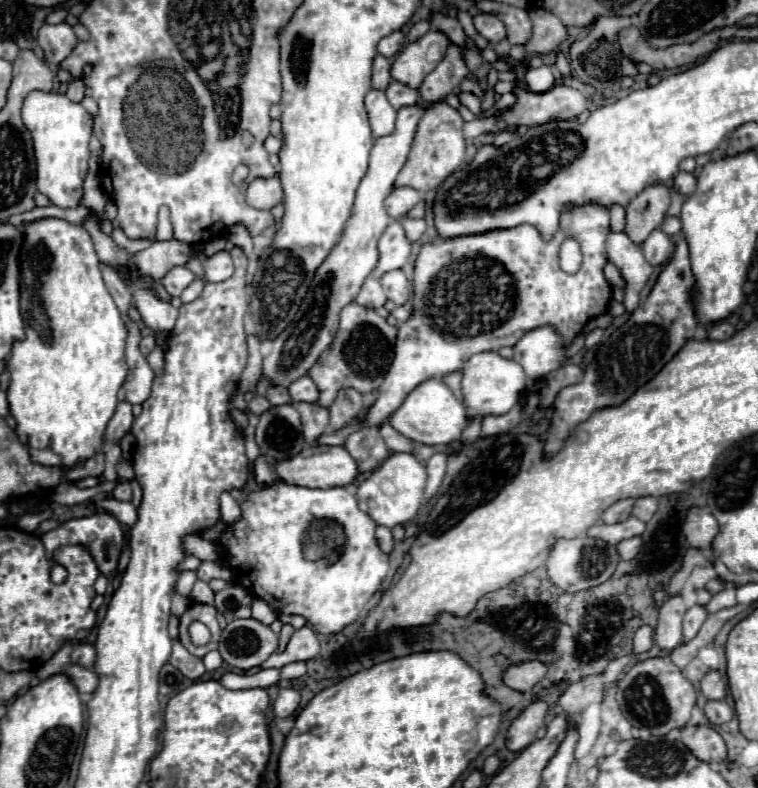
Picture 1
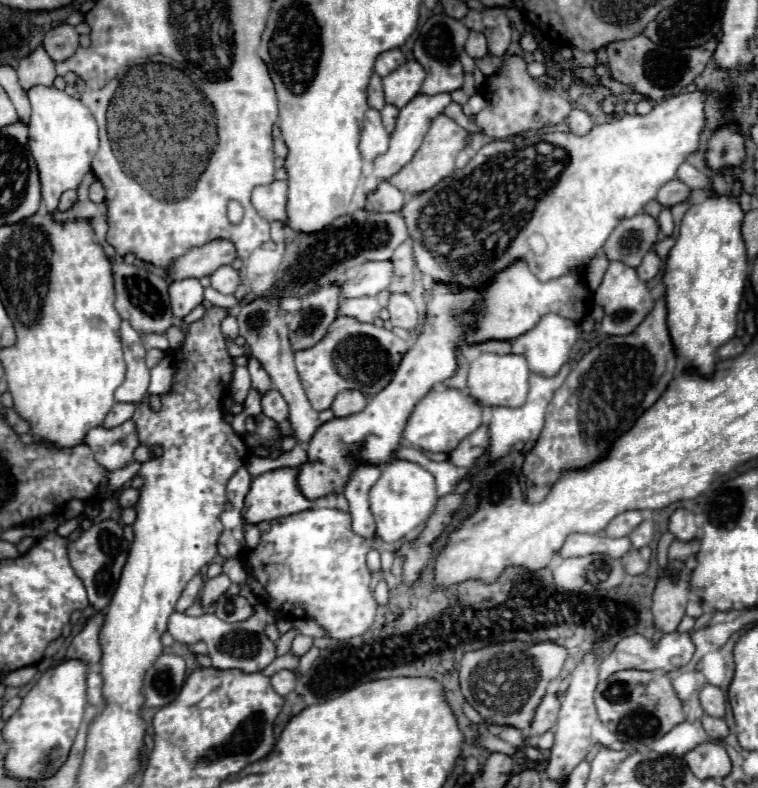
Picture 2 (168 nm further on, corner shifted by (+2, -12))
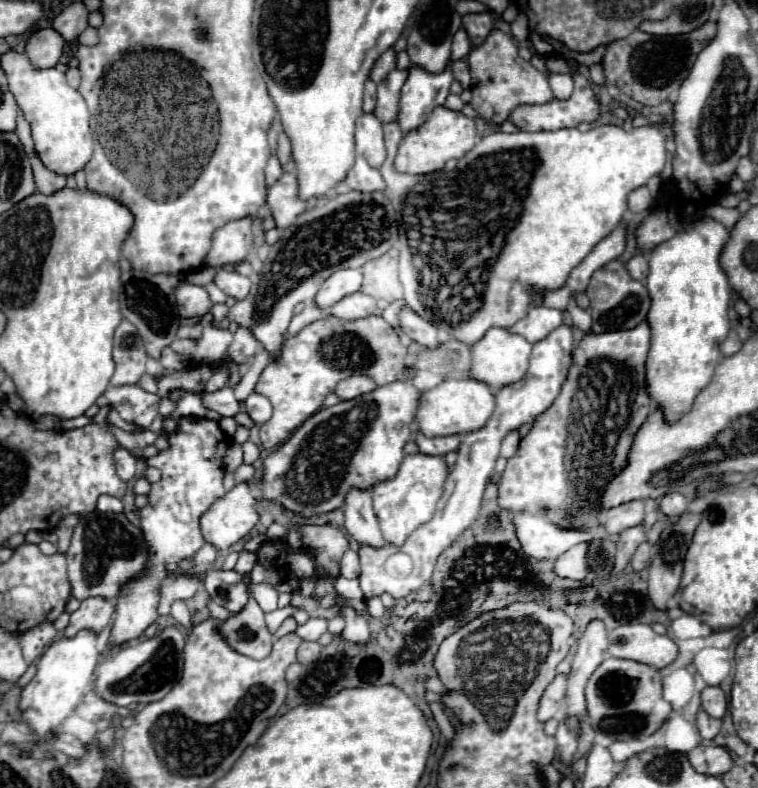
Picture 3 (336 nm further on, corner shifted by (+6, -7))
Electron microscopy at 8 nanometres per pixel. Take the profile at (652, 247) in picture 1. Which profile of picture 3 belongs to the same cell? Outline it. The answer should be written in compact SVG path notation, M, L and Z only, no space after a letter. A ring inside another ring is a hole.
M634 255L628 263L628 273L636 279L636 281L644 281L648 275L648 259L644 255Z

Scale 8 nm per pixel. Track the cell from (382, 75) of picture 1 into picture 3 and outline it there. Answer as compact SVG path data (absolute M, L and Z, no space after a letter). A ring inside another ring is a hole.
M366 81L366 89L364 89L364 113L372 113L376 105L376 83L374 81Z

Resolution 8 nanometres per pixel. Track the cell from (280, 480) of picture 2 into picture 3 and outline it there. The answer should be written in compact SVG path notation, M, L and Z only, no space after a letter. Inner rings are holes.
M240 483L208 507L200 517L200 533L206 543L228 549L258 523L256 499L250 493L250 483Z

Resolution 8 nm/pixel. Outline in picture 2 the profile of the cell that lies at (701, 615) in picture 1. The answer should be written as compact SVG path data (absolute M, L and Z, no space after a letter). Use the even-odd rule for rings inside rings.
M674 632L674 634L664 634L660 638L658 644L654 644L652 640L644 638L642 634L632 634L624 640L620 640L616 644L616 648L604 658L604 662L600 664L600 680L606 680L608 676L612 676L612 672L620 672L620 670L678 670L682 666L686 666L690 662L690 658L694 656L694 642L690 632Z

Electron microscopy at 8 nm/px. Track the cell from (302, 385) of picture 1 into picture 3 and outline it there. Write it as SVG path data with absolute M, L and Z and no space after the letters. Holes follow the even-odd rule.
M252 393L244 401L244 407L246 407L246 413L250 415L250 419L256 425L262 425L262 423L266 423L272 417L272 405L270 405L270 401L266 397L258 395L258 393Z

